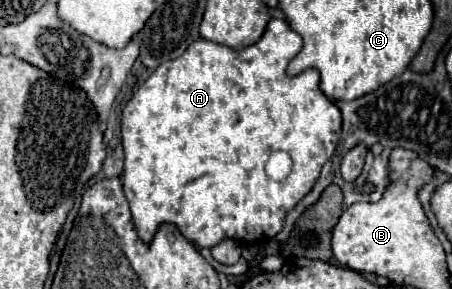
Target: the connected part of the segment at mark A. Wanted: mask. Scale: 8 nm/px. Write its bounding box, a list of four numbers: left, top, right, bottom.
[122,18,342,248]

